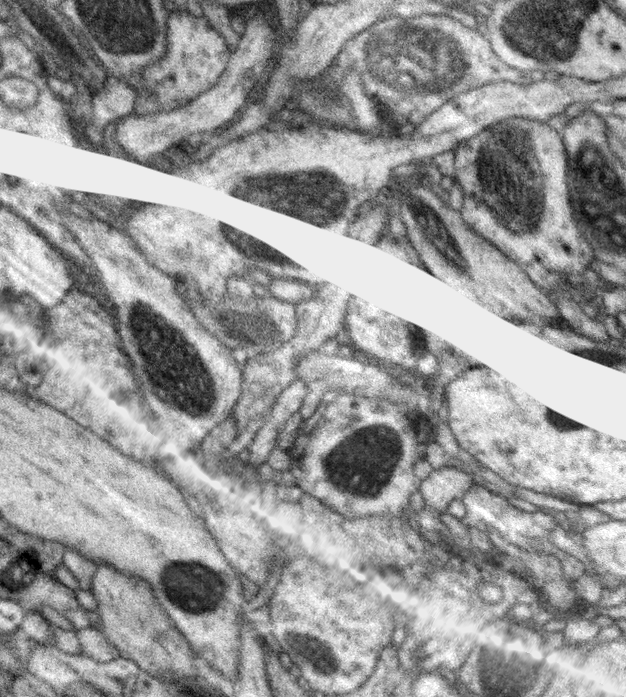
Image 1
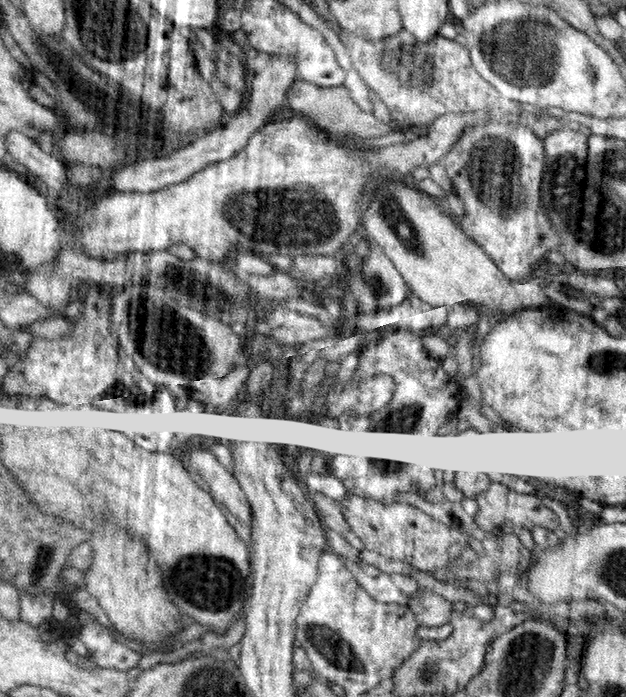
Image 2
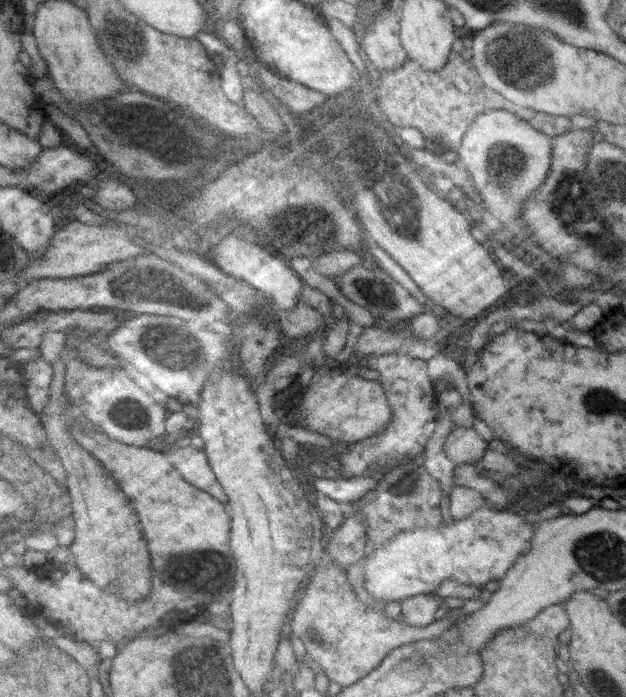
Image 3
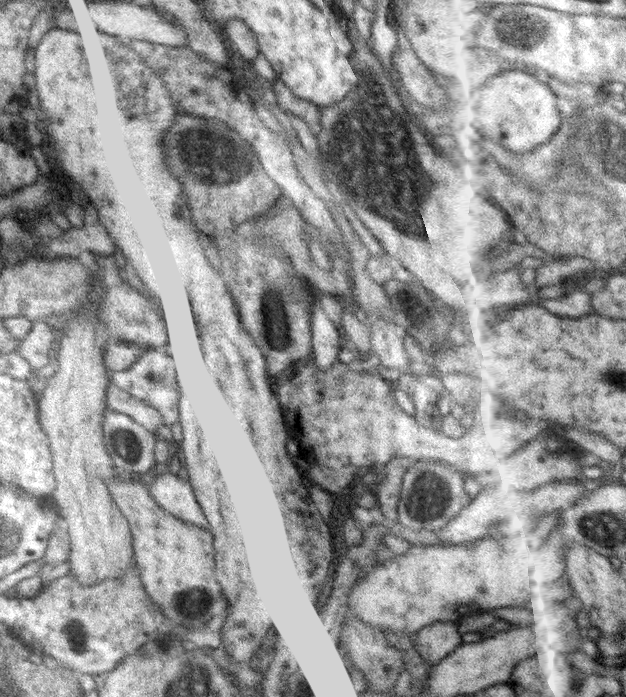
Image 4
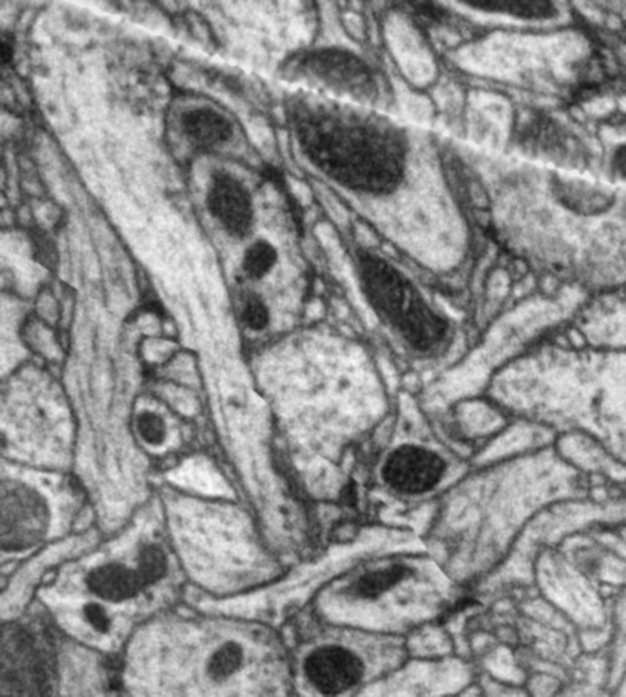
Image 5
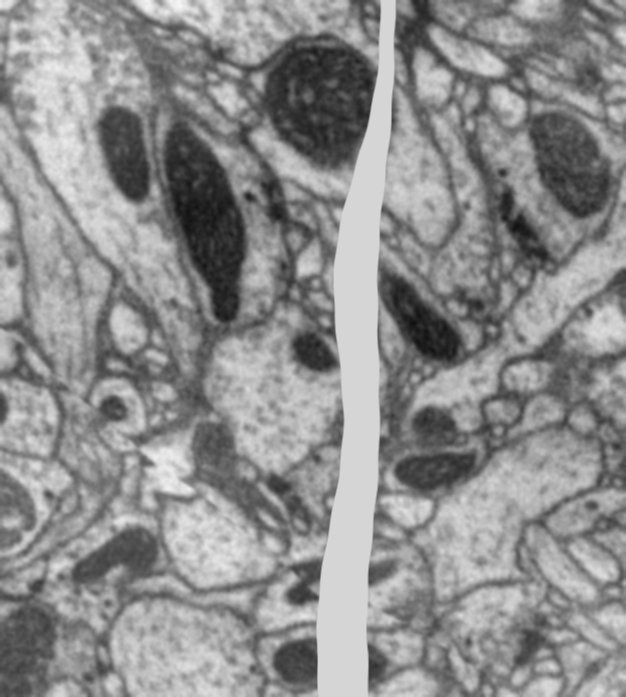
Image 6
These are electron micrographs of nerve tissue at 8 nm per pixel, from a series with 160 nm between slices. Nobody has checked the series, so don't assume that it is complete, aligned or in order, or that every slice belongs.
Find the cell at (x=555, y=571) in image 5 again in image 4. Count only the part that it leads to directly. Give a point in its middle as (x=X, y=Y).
(x=610, y=603)

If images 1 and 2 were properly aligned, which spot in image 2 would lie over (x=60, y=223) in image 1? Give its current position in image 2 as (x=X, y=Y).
(x=60, y=193)

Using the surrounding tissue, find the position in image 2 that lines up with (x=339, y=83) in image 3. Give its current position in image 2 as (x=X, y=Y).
(x=328, y=72)

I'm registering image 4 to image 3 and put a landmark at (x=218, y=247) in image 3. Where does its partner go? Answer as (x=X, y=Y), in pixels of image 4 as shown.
(x=236, y=267)

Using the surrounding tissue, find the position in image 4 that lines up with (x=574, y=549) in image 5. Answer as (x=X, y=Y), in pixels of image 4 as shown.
(x=583, y=522)

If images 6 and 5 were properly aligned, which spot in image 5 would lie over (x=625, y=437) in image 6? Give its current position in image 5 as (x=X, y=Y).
(x=622, y=439)

